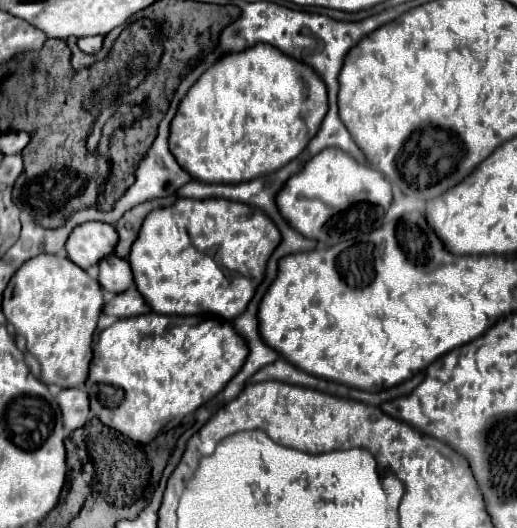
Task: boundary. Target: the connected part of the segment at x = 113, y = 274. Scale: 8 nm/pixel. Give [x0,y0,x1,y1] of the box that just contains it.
[99,255,133,293]

